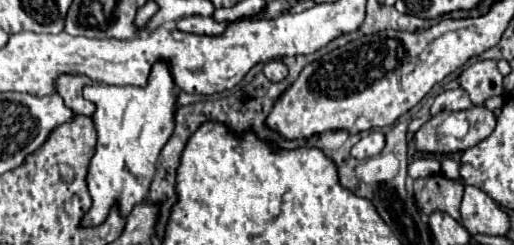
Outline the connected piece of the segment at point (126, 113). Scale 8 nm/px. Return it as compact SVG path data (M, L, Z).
M155 63L147 87L93 85L83 89L85 99L97 105L93 115L97 127L97 149L87 173L87 187L93 205L83 219L83 225L103 223L113 203L117 203L121 215L127 217L137 203L147 199L151 179L155 177L157 155L173 133L175 97L171 91L173 79L167 63Z

